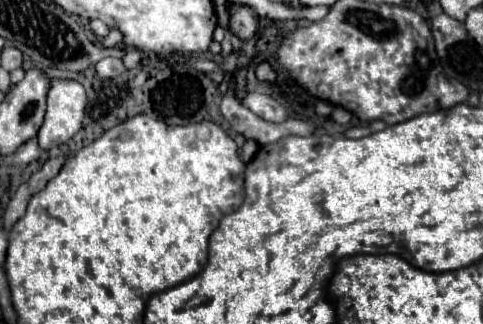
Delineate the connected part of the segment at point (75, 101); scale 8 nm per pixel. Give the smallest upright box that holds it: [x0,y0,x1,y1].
[38,80,86,150]

